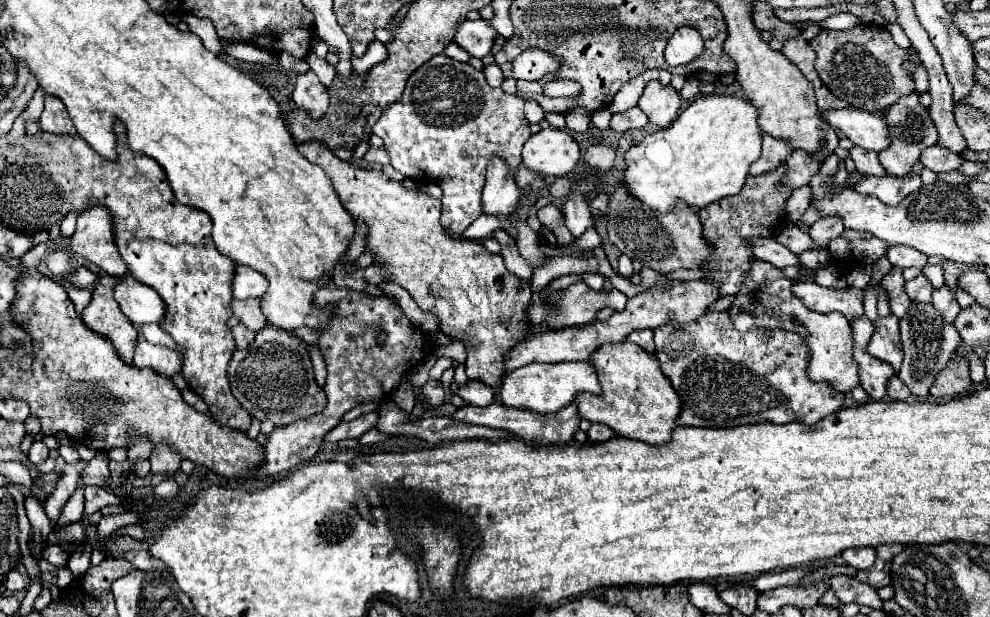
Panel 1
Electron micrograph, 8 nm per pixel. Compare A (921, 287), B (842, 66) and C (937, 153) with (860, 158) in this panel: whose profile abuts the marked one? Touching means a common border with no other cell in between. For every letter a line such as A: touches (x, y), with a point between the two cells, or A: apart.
A: apart
B: apart
C: apart

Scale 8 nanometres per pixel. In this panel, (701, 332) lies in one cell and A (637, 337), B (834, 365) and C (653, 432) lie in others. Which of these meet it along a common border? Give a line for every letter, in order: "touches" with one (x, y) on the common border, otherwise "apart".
A: touches (653, 341)
B: touches (800, 337)
C: touches (672, 386)

